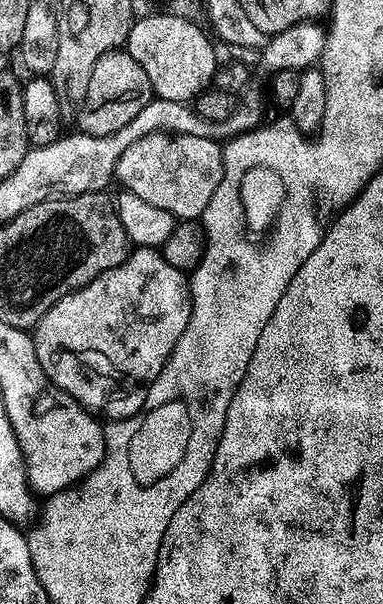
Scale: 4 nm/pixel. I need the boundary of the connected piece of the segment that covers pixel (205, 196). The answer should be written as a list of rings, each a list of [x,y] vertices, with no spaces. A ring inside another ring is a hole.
[[[153,133],[138,140],[138,185],[140,199],[164,207],[176,219],[198,219],[212,203],[216,187],[224,176],[222,145],[210,137],[180,135],[179,133]]]

